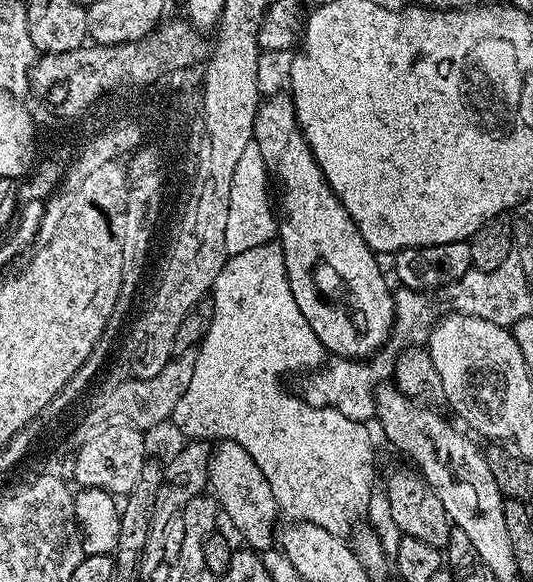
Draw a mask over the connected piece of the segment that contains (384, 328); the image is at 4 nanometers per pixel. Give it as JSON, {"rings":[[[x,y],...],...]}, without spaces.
{"rings":[[[277,91],[272,94],[270,99],[266,99],[259,104],[257,113],[258,119],[254,124],[254,136],[257,138],[260,137],[259,150],[262,151],[262,157],[265,159],[265,167],[273,178],[276,176],[277,183],[284,188],[280,193],[280,207],[278,205],[278,244],[284,256],[284,262],[286,263],[286,275],[290,283],[290,291],[294,295],[294,303],[298,303],[298,308],[301,309],[302,315],[306,315],[306,323],[310,323],[314,335],[318,335],[318,339],[322,342],[325,350],[327,350],[329,354],[335,355],[340,359],[371,358],[373,355],[379,354],[376,352],[378,352],[387,341],[390,341],[392,337],[392,326],[396,315],[396,308],[392,302],[394,296],[393,286],[388,286],[388,282],[390,282],[389,278],[384,276],[382,271],[378,269],[377,263],[375,263],[376,254],[372,252],[372,248],[366,243],[366,239],[362,239],[358,227],[352,222],[352,216],[344,210],[344,205],[336,197],[336,192],[328,186],[328,180],[322,175],[322,171],[318,167],[314,155],[306,143],[304,132],[300,130],[300,124],[296,118],[296,108],[294,107],[291,96],[289,96],[287,92],[283,93],[283,91]]]}

